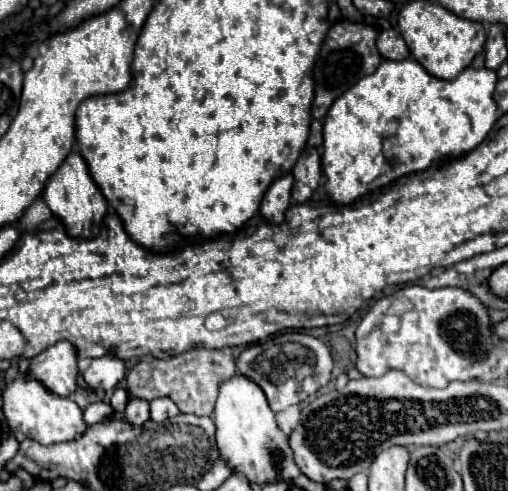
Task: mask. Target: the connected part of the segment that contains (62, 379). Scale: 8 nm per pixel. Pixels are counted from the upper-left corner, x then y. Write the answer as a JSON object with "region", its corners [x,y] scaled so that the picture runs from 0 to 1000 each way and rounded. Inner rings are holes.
{"region":[[[118,695],[59,731],[55,772],[79,776],[98,800],[134,809],[150,792],[154,727],[134,695]]]}

